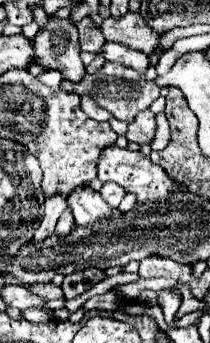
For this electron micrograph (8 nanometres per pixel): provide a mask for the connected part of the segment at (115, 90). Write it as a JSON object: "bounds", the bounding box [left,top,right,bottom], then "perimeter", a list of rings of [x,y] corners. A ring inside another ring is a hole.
{"bounds":[61,62,159,122],"perimeter":[[[105,62],[103,68],[99,68],[95,74],[87,74],[81,78],[81,82],[61,82],[63,92],[73,92],[77,96],[89,96],[97,106],[107,108],[117,120],[133,122],[137,112],[149,108],[153,100],[159,98],[159,86],[155,82],[145,82],[143,74],[133,72],[131,68],[125,68],[115,62]]]}

